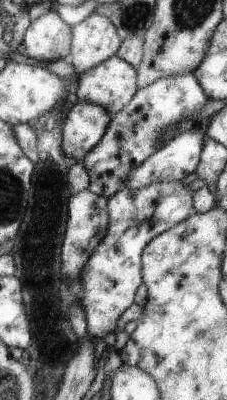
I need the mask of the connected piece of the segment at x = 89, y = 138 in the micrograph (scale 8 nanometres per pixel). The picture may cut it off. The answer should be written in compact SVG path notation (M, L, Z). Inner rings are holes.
M78 101L69 110L62 127L61 149L65 157L80 162L105 135L112 116L100 105Z

